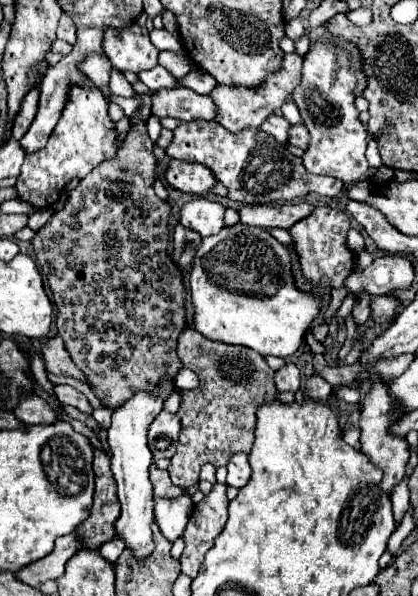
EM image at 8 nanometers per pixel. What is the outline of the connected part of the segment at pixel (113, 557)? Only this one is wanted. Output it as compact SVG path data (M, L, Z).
M112 539L108 545L104 545L104 547L100 549L102 557L104 557L108 563L112 563L112 565L118 561L118 557L122 555L122 551L124 551L124 545L122 545L120 539Z

